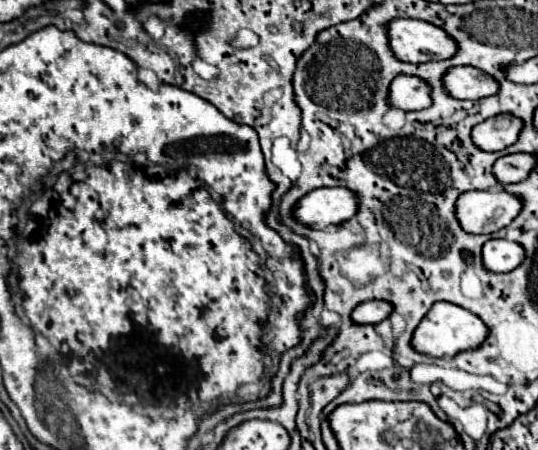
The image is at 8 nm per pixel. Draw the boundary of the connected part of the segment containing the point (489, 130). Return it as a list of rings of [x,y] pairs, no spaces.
[[[497,115],[473,127],[471,139],[481,151],[503,151],[517,141],[521,127],[521,119],[513,115]]]

